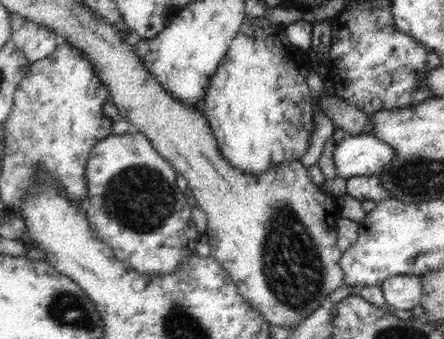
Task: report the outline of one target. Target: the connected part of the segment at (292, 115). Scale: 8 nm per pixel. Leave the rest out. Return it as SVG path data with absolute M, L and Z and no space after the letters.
M247 16L244 18L238 34L236 34L228 52L224 55L223 62L209 80L209 85L207 86L201 105L204 115L208 119L208 125L212 127L212 134L216 135L216 146L220 149L220 154L224 155L224 159L228 159L230 165L240 168L240 171L244 171L246 174L254 173L254 175L257 175L258 173L263 173L270 167L275 167L280 163L286 163L292 159L300 159L301 156L304 156L304 153L307 151L309 136L315 127L313 100L307 83L307 76L310 69L313 69L311 59L303 49L288 40L285 25L271 24L266 17Z

